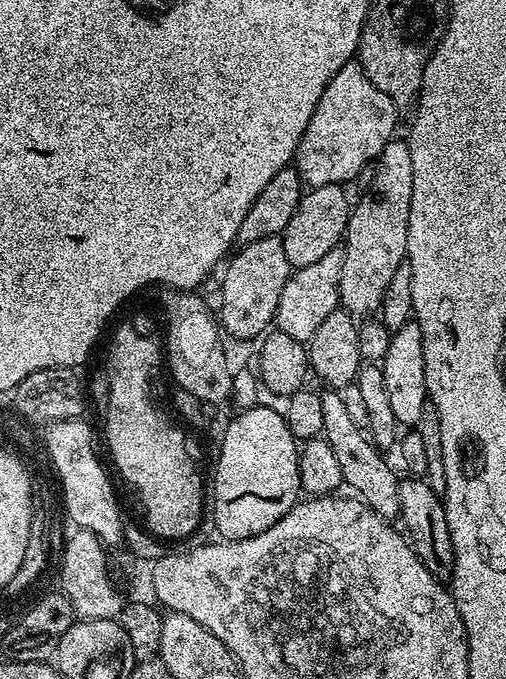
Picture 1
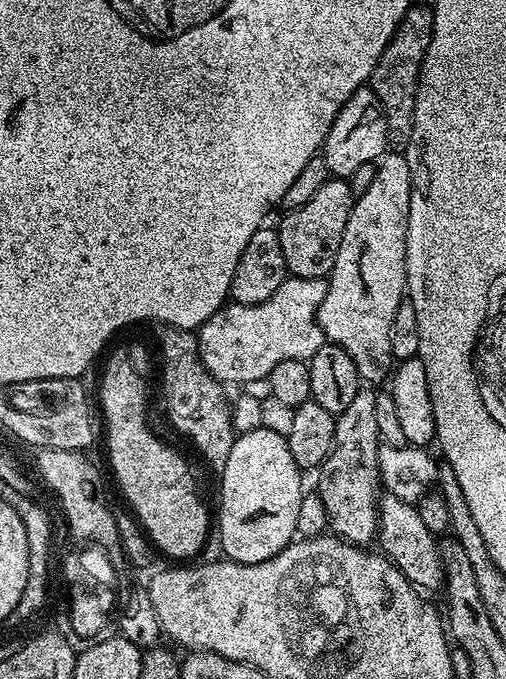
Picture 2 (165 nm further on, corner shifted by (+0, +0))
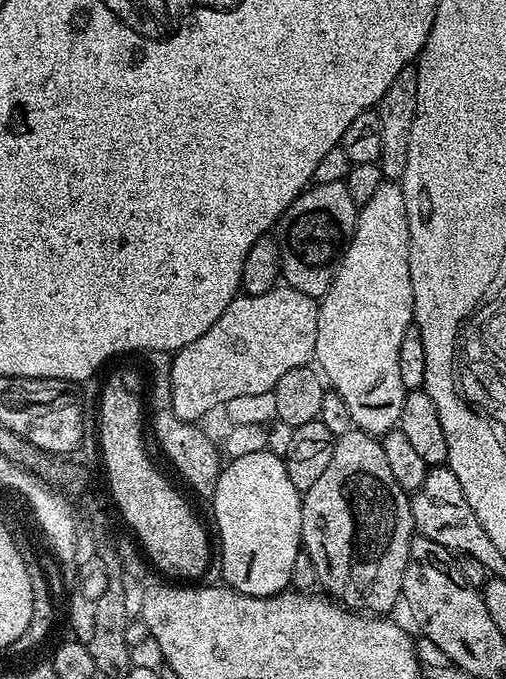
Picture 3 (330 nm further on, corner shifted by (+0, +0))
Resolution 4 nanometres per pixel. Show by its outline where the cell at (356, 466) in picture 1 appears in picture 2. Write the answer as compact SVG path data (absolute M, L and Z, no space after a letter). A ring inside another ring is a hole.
M384 494L379 497L378 511L380 513L379 551L387 556L388 561L394 566L398 566L398 570L402 570L404 577L417 589L425 593L432 592L435 588L439 589L444 582L444 567L440 561L438 536L437 533L426 530L426 522L422 522L419 507Z

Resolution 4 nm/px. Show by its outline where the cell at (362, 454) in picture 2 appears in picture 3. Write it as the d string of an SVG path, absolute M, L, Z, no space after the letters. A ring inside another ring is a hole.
M353 430L335 437L334 441L333 453L330 462L327 463L326 470L319 475L318 482L302 496L302 534L300 535L302 548L303 551L307 552L310 562L314 562L319 587L333 600L343 604L345 608L351 608L361 614L388 614L391 613L388 611L395 606L396 600L398 604L401 599L402 578L406 574L410 542L416 532L416 523L412 517L412 502L409 493L404 492L402 486L398 486L398 482L394 482L394 474L390 474L390 466L386 462L386 450L382 450L380 440L377 437L371 436L369 432Z

